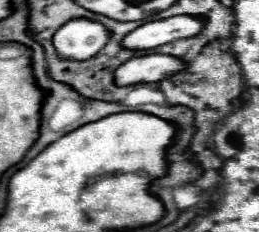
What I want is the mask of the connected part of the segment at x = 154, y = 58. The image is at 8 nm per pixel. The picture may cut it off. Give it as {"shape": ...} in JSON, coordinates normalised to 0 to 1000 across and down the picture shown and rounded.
{"shape":[[[575,228],[552,246],[506,246],[436,315],[436,358],[452,375],[490,366],[560,366],[645,341],[707,297],[707,263],[668,237]]]}

